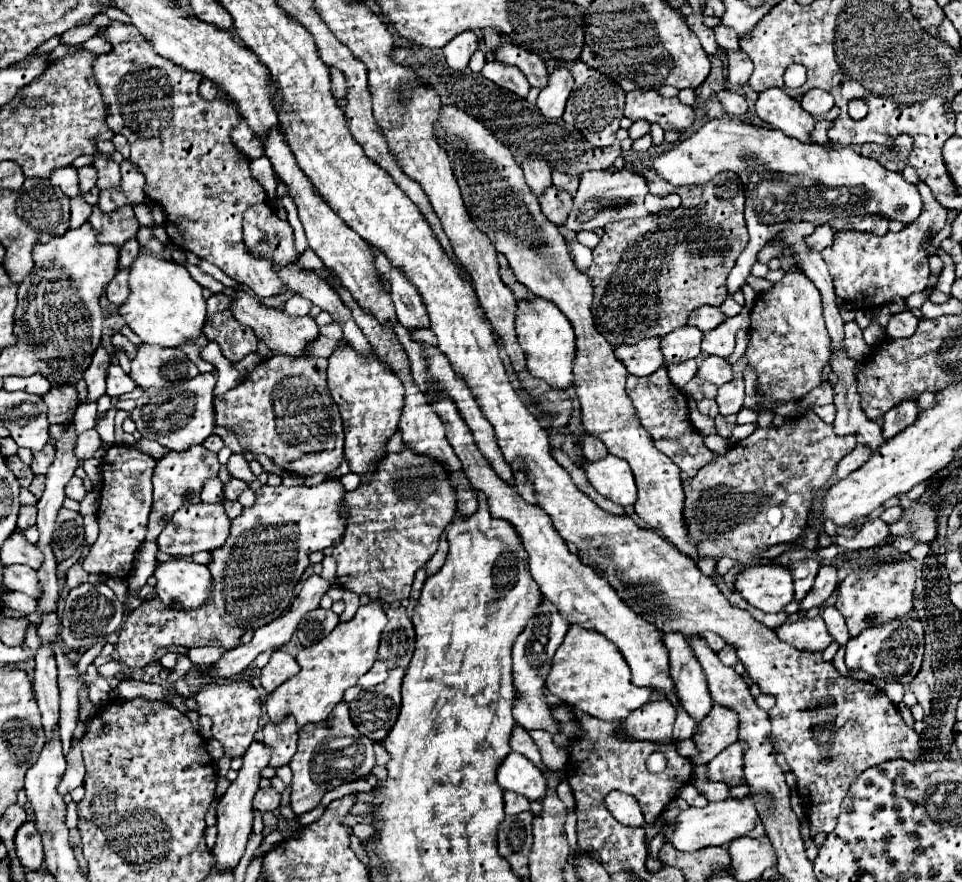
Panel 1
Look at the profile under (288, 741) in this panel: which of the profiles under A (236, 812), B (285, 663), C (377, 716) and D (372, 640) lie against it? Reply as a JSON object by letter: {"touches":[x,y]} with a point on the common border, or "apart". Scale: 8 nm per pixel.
{"A":{"touches":[270,751]},"B":"apart","C":"apart","D":{"touches":[285,718]}}

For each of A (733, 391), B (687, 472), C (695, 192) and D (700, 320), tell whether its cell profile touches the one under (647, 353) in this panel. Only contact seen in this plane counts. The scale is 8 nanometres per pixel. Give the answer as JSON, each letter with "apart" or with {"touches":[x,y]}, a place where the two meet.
{"A":"apart","B":{"touches":[647,375]},"C":{"touches":[637,341]},"D":"apart"}

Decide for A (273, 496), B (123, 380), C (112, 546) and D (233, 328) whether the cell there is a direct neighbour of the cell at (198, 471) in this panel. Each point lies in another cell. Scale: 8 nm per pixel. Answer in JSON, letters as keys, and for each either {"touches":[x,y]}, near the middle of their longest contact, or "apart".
{"A":"apart","B":"apart","C":{"touches":[152,500]},"D":"apart"}

